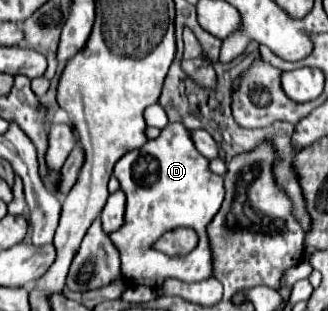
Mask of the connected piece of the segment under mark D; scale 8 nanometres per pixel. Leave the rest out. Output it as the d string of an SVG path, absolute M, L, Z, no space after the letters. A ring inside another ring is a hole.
M168 123L160 135L146 141L144 147L134 149L118 161L114 175L120 181L122 191L126 191L126 211L124 225L110 233L110 241L118 245L122 277L134 285L160 287L166 277L176 277L180 281L204 281L214 275L214 259L210 253L210 241L206 227L218 213L224 199L222 177L208 169L208 159L202 157L184 125ZM174 227L194 227L200 241L198 247L186 257L168 257L160 251L150 249L166 231Z

